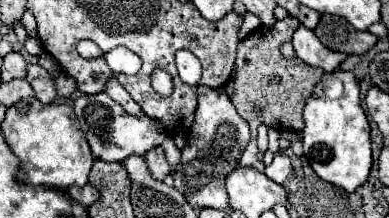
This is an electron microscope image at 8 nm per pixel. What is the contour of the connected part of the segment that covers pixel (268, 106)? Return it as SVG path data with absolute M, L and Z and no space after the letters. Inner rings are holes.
M287 16L285 20L279 20L277 26L255 28L245 40L237 46L237 60L233 70L233 84L235 94L231 96L233 106L237 112L249 122L251 126L251 140L241 156L241 166L253 166L257 170L263 170L263 162L257 162L257 128L259 124L275 126L281 130L303 130L303 106L307 98L311 96L315 84L319 84L323 70L311 68L305 62L299 62L299 58L283 58L279 52L279 46L285 40L291 40L293 32L299 28L299 20L293 16ZM271 76L279 76L279 84L271 82Z

